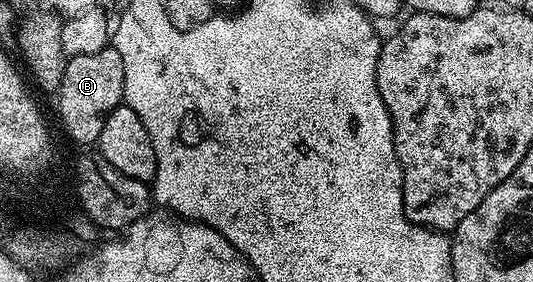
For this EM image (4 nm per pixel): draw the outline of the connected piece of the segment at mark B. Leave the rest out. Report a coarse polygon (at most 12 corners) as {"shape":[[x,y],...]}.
{"shape":[[115,49],[70,55],[57,91],[75,142],[98,143],[123,102]]}

